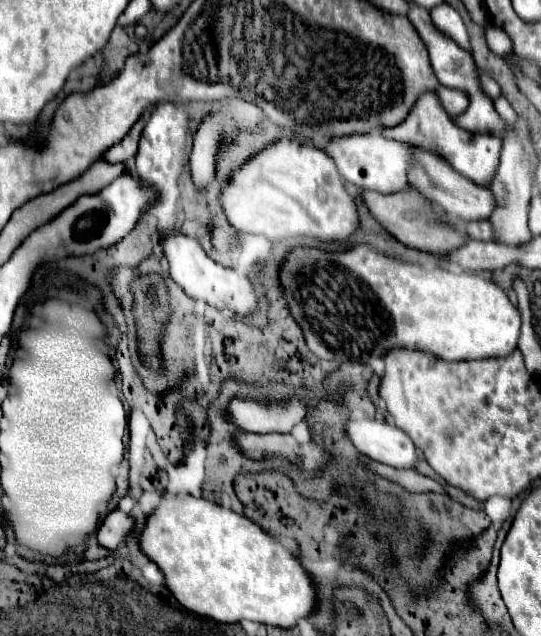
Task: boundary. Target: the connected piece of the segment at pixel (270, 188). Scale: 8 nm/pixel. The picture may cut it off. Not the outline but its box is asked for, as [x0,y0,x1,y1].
[219,139,359,243]

